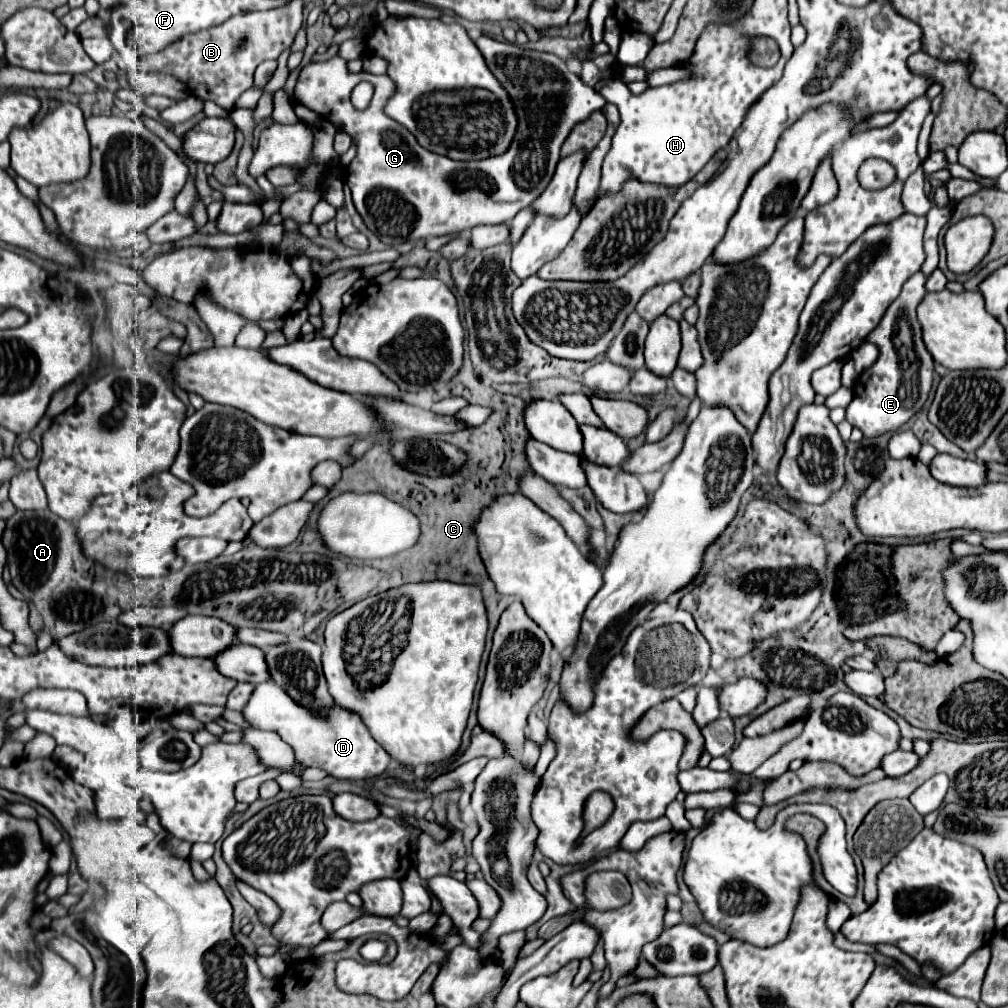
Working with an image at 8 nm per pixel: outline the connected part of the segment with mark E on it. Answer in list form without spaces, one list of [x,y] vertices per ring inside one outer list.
[[[916,272],[902,286],[900,296],[888,306],[884,318],[868,336],[880,348],[880,356],[872,368],[860,374],[854,384],[854,398],[846,408],[846,420],[860,428],[866,438],[876,438],[886,432],[898,432],[928,400],[934,374],[934,358],[928,354],[922,340],[922,326],[916,318],[916,306],[922,302],[924,274]]]

